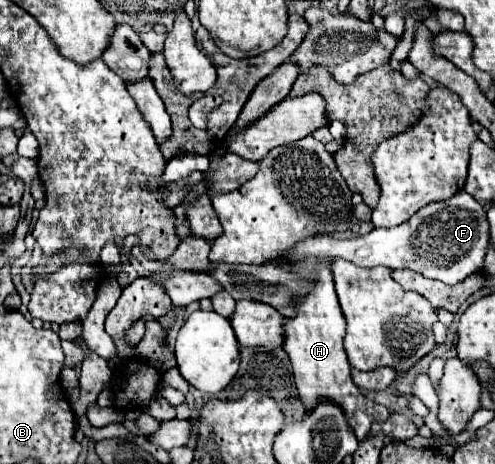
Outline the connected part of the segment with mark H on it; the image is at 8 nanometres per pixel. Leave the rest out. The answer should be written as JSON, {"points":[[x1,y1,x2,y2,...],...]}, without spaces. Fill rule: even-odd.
{"points":[[324,265,316,267,316,285,308,297,298,301,296,311,298,315,294,319,284,319,284,331,286,331,284,351,292,361,294,381,306,413,312,411,312,407,316,407,320,399,328,399,330,403,340,403,340,407,344,407,344,415,348,415,348,425,352,427,356,439,362,441,368,435,372,423,388,419,390,411,378,405,376,401,366,399,362,391,352,383,350,363,346,359,346,351,342,345,346,333,346,319,342,315,334,291,332,273,328,267]]}

